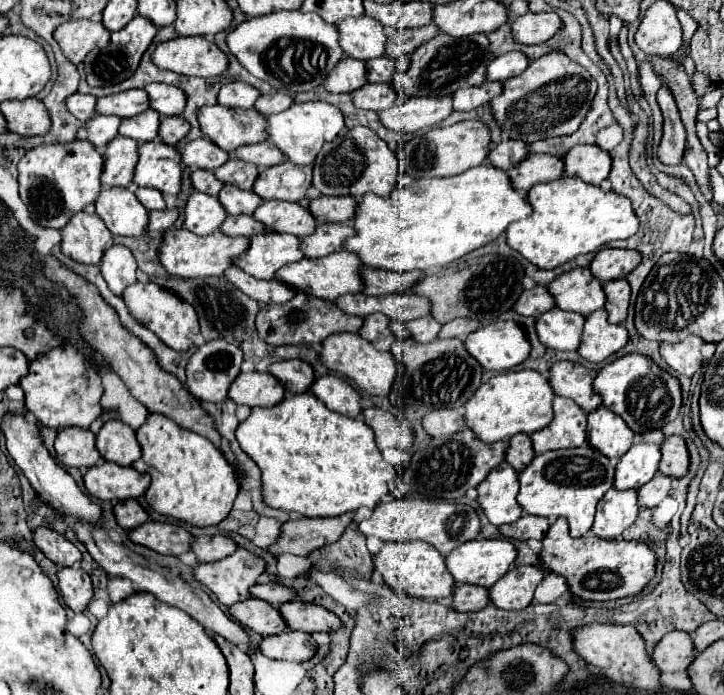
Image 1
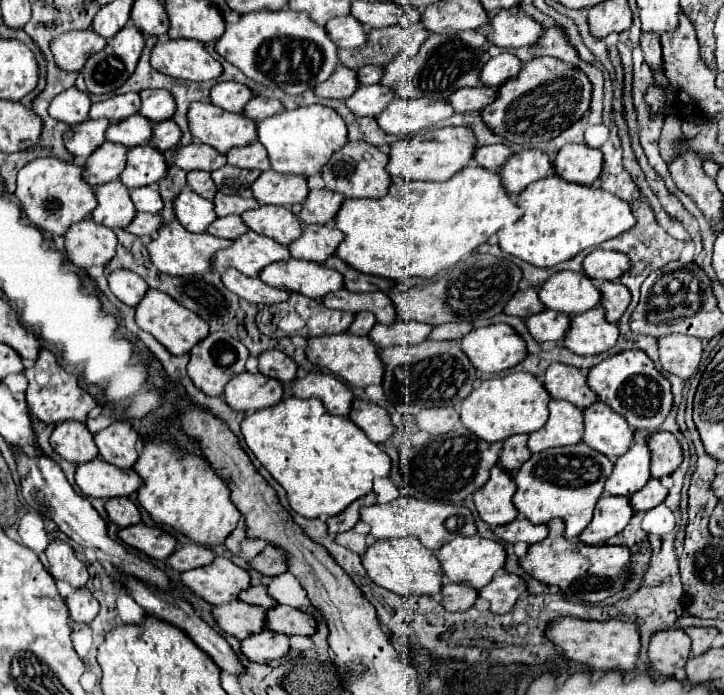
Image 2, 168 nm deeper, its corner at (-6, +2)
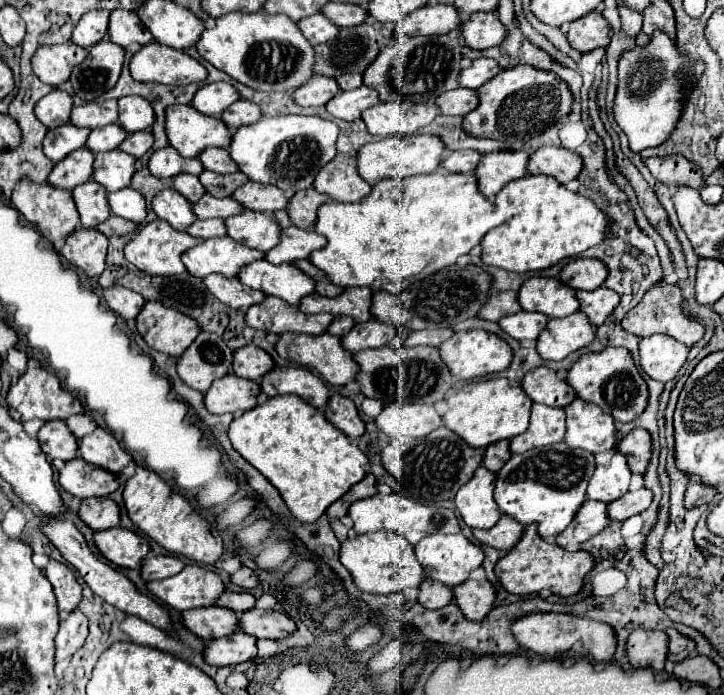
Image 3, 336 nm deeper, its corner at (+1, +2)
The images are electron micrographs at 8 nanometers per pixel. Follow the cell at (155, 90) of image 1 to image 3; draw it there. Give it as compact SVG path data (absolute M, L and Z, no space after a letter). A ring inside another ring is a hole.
M129 95L129 97L119 99L119 125L127 133L137 133L137 131L149 129L149 125L153 125L153 121L155 121L153 107L143 97Z

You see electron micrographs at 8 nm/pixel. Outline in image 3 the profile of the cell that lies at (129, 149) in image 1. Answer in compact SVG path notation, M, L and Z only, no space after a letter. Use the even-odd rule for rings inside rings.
M81 147L73 151L69 157L65 157L63 161L55 163L53 171L47 177L47 183L53 187L71 191L77 185L91 179L93 161L95 161L95 153L91 153L87 147Z

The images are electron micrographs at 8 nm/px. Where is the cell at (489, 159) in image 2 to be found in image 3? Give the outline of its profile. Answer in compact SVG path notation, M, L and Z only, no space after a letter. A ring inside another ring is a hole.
M447 151L441 159L441 167L451 173L473 173L481 153L477 151Z

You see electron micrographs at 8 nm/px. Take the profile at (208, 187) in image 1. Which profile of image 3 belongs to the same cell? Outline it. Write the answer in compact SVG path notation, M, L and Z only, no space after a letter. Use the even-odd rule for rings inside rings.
M181 173L181 175L173 177L173 189L179 191L191 203L199 201L203 197L203 193L205 193L199 177L197 175L187 175L187 173Z

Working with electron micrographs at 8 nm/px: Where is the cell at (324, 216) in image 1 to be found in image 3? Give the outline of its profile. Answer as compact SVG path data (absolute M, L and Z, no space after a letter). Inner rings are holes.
M313 187L305 189L305 191L297 191L289 199L289 205L287 205L291 223L299 229L311 229L317 219L317 209L327 201L329 201L329 197L325 197L323 193L317 193Z

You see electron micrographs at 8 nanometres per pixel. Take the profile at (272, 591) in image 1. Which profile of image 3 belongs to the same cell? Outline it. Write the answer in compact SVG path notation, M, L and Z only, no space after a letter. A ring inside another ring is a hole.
M239 591L239 593L221 593L221 597L217 597L215 605L219 607L227 607L235 613L241 613L241 611L247 611L247 609L253 609L255 607L255 597L249 595L247 591Z

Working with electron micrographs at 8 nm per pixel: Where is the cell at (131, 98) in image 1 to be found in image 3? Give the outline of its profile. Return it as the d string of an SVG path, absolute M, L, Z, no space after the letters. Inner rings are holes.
M101 101L101 103L85 103L71 111L71 123L75 127L97 129L111 123L117 123L117 101Z

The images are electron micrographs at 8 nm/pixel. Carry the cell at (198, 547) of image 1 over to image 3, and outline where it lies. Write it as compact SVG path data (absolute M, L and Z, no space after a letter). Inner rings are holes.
M147 555L141 563L141 579L153 581L153 579L165 579L169 575L177 575L183 569L183 561L179 561L173 555Z

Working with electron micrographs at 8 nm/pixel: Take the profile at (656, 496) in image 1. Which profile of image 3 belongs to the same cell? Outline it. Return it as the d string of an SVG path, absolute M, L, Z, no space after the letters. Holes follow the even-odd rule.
M639 489L633 493L625 493L625 497L619 497L617 501L609 503L609 519L611 521L625 521L633 515L643 513L653 501L653 495L649 489Z

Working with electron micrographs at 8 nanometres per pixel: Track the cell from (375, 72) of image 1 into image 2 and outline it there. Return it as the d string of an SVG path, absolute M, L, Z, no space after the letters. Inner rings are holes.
M364 65L364 69L358 69L358 79L362 85L380 83L382 77L384 77L384 67L380 65Z

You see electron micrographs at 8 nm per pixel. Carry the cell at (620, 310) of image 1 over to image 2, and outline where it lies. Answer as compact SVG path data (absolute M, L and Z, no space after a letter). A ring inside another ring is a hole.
M604 281L604 283L600 283L600 293L602 293L602 307L606 309L606 319L608 321L612 321L612 323L616 323L622 315L624 315L624 311L626 311L626 307L630 305L630 291L628 291L628 287L626 285L622 285L622 283L612 283L612 281Z

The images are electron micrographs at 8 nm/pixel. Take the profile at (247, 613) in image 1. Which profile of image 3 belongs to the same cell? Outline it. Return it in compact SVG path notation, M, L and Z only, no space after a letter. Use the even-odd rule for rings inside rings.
M217 605L189 609L181 613L181 621L185 629L205 641L211 641L215 637L227 637L237 629L237 613Z

